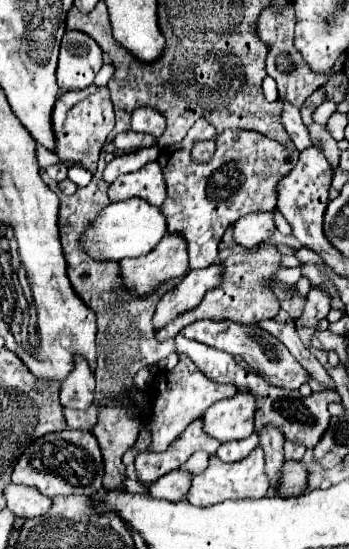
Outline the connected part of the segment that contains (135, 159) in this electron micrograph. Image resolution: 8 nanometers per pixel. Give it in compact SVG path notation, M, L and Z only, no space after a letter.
M150 146L150 148L142 148L136 154L128 154L128 156L120 156L114 158L106 168L102 178L110 184L114 182L120 174L128 174L128 172L136 172L138 168L142 168L148 162L154 162L158 158L158 146Z

